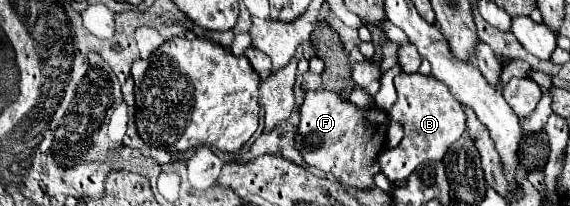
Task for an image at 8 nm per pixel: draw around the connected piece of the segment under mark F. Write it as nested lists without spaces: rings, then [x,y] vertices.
[[[307,91],[299,107],[301,123],[295,133],[295,147],[301,151],[307,165],[325,171],[339,183],[355,189],[373,189],[373,177],[381,171],[377,165],[379,153],[385,149],[389,117],[379,107],[359,109],[349,99],[341,99],[333,91]]]

